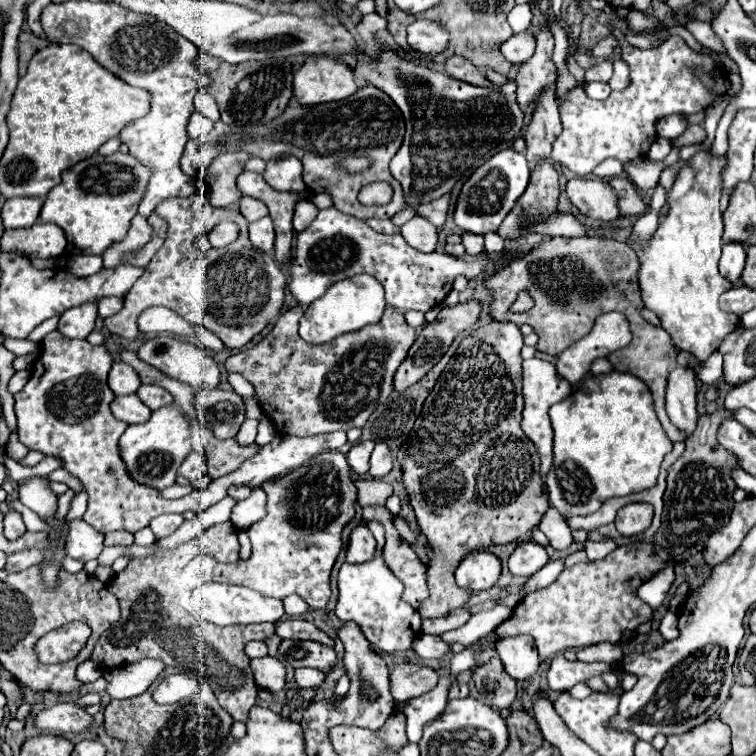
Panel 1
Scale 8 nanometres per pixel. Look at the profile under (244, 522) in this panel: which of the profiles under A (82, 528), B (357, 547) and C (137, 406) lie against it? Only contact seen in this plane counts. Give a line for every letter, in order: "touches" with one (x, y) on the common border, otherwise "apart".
A: apart
B: apart
C: apart

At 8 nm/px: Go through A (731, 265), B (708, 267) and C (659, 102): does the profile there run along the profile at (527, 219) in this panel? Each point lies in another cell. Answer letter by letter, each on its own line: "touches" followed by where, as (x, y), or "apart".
A: apart
B: apart
C: touches (553, 163)

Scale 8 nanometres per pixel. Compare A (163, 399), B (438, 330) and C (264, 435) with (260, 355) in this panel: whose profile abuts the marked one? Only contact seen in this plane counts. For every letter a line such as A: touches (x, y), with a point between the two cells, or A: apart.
A: apart
B: touches (403, 361)
C: touches (273, 423)

